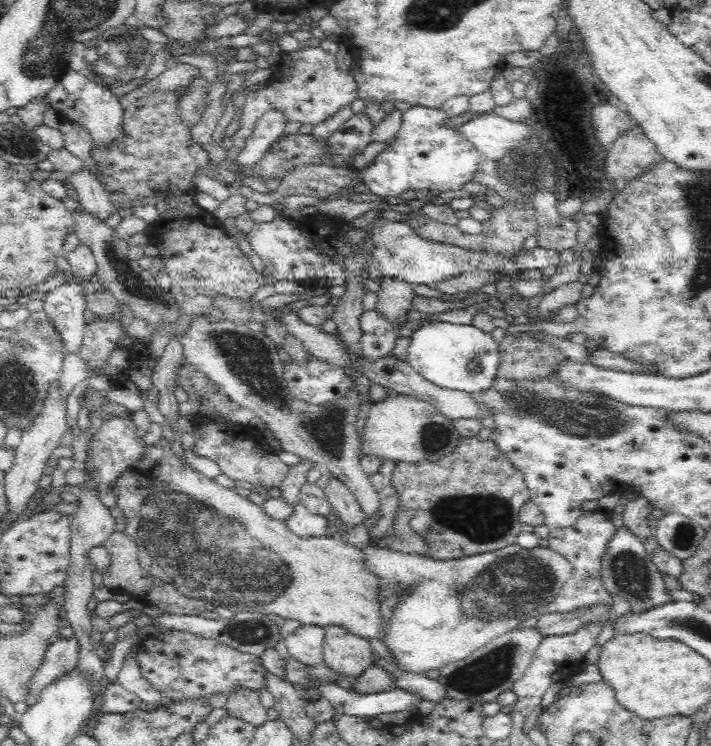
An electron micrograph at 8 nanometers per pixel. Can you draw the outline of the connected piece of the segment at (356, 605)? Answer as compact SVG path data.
M163 438L156 444L147 445L142 457L130 468L126 468L122 475L118 476L116 484L112 486L112 490L118 494L117 506L123 510L125 519L124 533L136 543L139 550L140 568L149 576L155 577L162 584L172 583L180 591L180 593L188 596L189 599L201 599L210 606L217 604L230 609L233 613L242 612L258 612L268 616L274 614L285 620L292 619L300 622L302 625L314 625L318 627L327 626L343 626L348 632L356 634L356 636L364 639L378 639L382 641L386 636L388 621L380 615L380 606L382 601L379 600L379 587L384 583L377 574L371 572L370 568L365 566L365 556L362 550L354 547L354 545L342 541L336 537L319 536L302 538L296 536L287 526L285 521L276 520L268 516L262 505L252 503L250 499L238 495L228 487L220 486L213 479L209 479L206 475L194 470L186 461L178 458L174 454L171 444Z

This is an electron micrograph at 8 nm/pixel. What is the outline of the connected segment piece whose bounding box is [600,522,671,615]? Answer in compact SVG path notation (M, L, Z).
M622 522L618 524L616 534L608 541L600 562L600 575L603 578L602 586L610 595L621 596L628 601L630 613L638 615L646 610L656 608L656 606L671 602L663 574L652 561L652 557L646 551L642 541L634 536Z

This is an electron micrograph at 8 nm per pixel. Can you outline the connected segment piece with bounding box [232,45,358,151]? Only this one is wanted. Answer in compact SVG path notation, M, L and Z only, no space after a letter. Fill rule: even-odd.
M304 46L296 51L288 52L284 62L296 68L300 74L273 75L263 89L248 93L246 104L240 118L240 128L234 134L234 147L242 151L246 142L254 135L258 120L269 111L280 111L286 117L286 123L299 122L316 127L327 122L339 109L350 106L358 97L357 82L352 77L351 69L343 70L338 67L336 57L324 51L322 47Z

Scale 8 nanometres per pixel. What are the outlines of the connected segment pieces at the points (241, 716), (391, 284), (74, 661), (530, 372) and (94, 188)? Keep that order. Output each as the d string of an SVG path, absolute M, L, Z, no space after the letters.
M234 690L224 707L229 716L252 724L256 729L268 721L267 708L260 703L258 691Z
M394 278L380 280L380 289L375 311L394 327L404 325L409 321L406 314L411 309L414 300L413 285Z
M57 637L47 649L41 666L34 673L26 694L28 706L38 702L40 693L46 686L62 678L64 674L73 672L78 664L78 643L76 639Z
M508 334L499 343L497 377L530 380L549 376L566 360L566 355L552 343L528 335Z
M86 166L78 173L71 175L68 181L76 189L75 198L88 214L104 222L116 211L112 207L110 195L104 190L101 182L86 169Z

